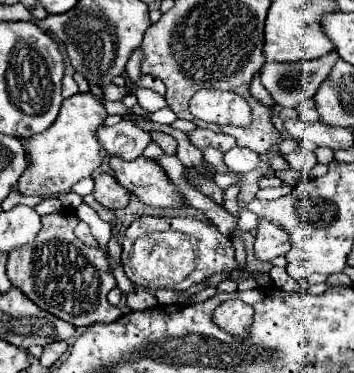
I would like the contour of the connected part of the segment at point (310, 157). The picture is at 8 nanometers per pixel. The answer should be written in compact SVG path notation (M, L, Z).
M298 149L298 151L292 151L288 155L284 155L284 159L290 163L290 167L306 173L310 171L318 161L316 161L316 153L312 149Z

